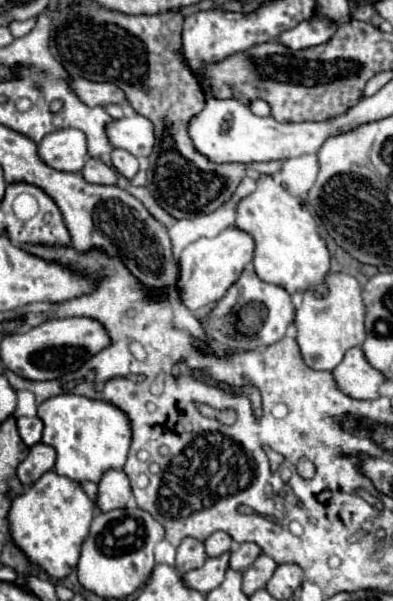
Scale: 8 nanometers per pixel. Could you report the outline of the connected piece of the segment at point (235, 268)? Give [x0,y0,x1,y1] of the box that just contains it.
[176,227,254,311]

